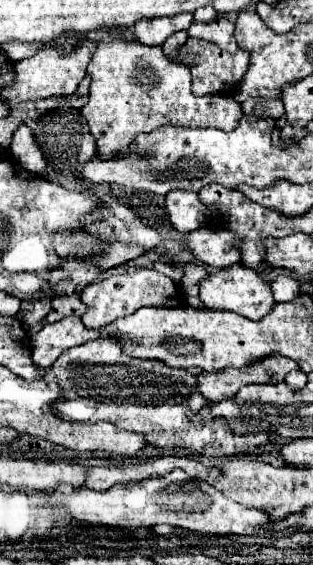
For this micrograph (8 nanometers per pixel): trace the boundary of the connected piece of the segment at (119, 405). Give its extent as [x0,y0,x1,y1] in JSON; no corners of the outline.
[43,339,267,457]

